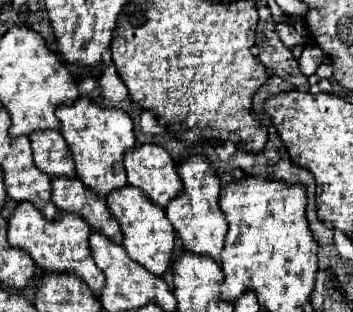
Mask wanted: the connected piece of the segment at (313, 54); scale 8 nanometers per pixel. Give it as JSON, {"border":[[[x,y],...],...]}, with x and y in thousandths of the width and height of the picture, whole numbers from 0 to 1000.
{"border":[[[867,147],[856,160],[856,179],[844,186],[850,231],[861,244],[884,244],[907,205],[912,205],[912,160],[901,147]]]}

